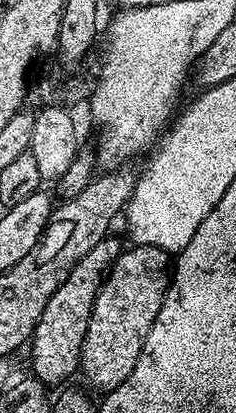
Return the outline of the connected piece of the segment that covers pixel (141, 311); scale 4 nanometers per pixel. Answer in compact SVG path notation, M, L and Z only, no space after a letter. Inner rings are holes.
M139 244L126 247L113 263L113 268L101 283L91 310L91 322L83 338L79 372L82 377L85 375L90 389L101 388L102 393L107 393L122 384L127 374L135 370L143 342L163 306L170 279L170 253L155 246Z

